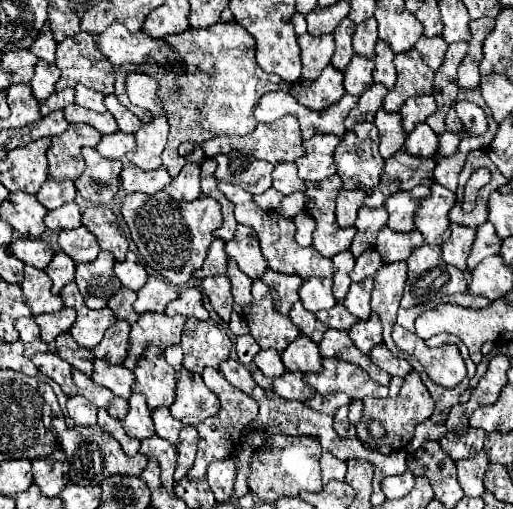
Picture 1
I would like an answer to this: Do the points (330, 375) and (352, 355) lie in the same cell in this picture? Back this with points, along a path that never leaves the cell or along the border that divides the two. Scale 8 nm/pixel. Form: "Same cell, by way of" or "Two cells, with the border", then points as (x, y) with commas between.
Two cells, with the border (323, 358), (341, 359), (342, 361), (359, 365), (367, 371), (375, 383), (388, 386)

